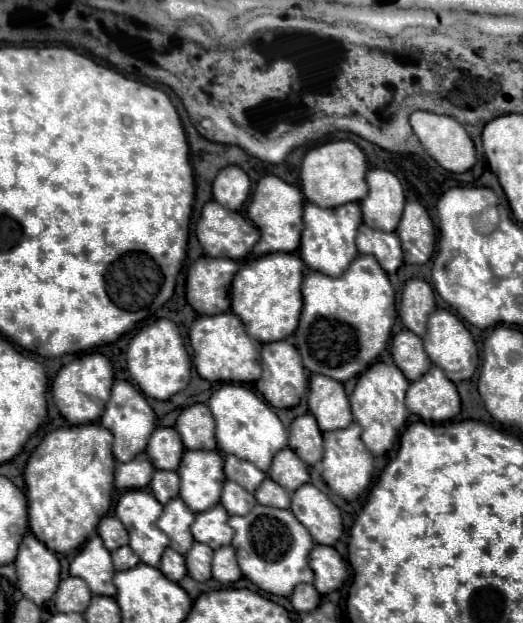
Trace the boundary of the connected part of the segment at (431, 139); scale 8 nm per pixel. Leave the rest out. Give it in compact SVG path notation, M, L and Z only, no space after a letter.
M414 111L410 115L410 125L412 125L414 133L418 135L426 153L444 169L448 169L452 173L464 173L464 171L470 171L472 165L476 163L474 143L468 137L468 133L464 131L464 127L454 117L436 115L436 113L430 113L430 111Z

